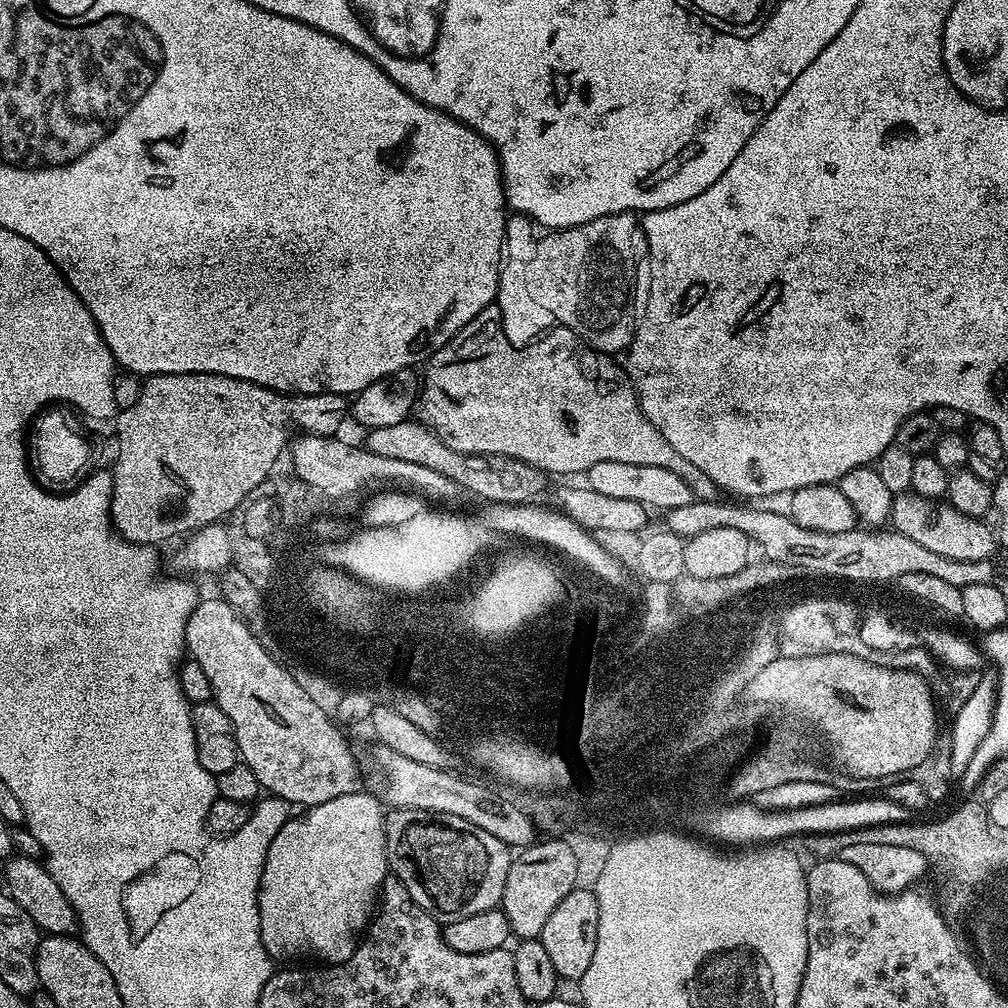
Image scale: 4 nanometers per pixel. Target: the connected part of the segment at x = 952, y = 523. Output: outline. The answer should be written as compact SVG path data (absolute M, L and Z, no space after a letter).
M915 494L897 495L892 502L890 524L895 531L906 534L906 538L911 538L946 558L958 558L960 562L991 560L997 555L998 537L984 523L983 519L954 510L947 502L927 500Z

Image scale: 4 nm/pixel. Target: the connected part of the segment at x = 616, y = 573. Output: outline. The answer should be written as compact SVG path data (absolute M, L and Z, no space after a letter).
M485 501L479 505L481 508L478 512L478 518L492 538L499 537L504 532L514 532L514 534L524 534L524 536L546 540L550 544L556 544L556 546L568 550L572 556L580 557L580 560L584 560L589 568L595 568L601 576L608 577L610 585L619 588L625 587L628 574L624 565L620 564L613 555L610 555L601 546L599 539L593 533L578 526L573 519L557 509L553 508L552 510L542 506L534 506L534 504L532 502L527 504L502 504Z

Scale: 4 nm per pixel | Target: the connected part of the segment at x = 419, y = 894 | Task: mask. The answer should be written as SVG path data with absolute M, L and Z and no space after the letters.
M409 808L389 811L384 833L391 871L404 883L410 898L441 925L499 905L514 856L494 834L486 834L486 830L450 814Z

